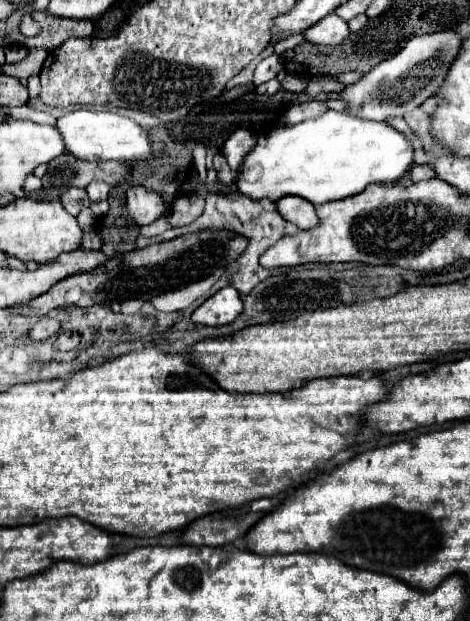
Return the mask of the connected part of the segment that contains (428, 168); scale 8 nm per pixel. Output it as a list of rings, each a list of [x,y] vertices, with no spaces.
[[[421,164],[421,166],[413,166],[411,168],[411,180],[419,182],[419,180],[427,180],[427,178],[435,178],[435,170],[431,164]]]

